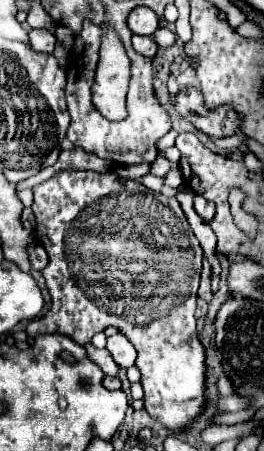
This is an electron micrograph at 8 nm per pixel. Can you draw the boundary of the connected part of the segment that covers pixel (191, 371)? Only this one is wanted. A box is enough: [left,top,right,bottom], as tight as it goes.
[28,171,206,435]

